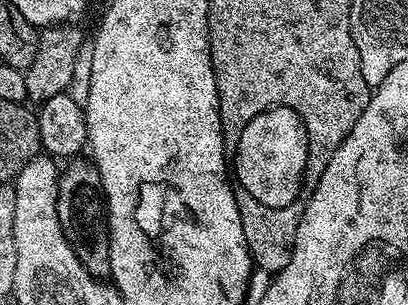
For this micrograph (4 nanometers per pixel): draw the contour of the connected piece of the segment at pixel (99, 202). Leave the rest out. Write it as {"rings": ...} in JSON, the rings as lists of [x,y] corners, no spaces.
{"rings":[[[79,155],[68,160],[59,174],[57,219],[71,241],[73,255],[96,279],[111,276],[111,234],[107,232],[107,196],[94,161]]]}

